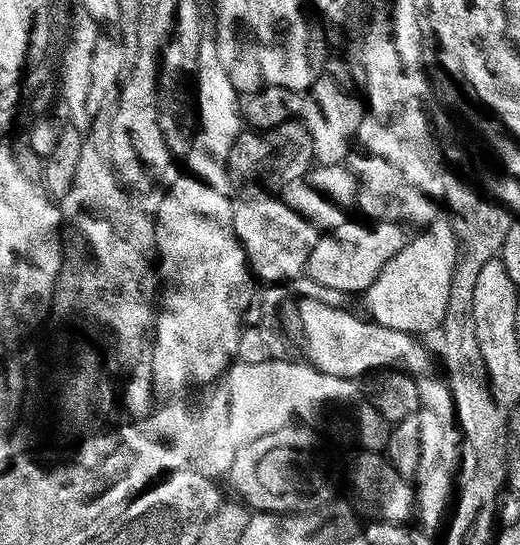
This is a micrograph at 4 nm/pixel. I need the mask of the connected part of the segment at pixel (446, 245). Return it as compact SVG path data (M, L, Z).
M438 219L424 226L418 237L410 236L399 255L395 255L395 259L379 271L375 283L365 289L364 312L368 320L414 335L426 335L432 329L433 332L440 330L459 252L459 242L452 224L444 220Z

